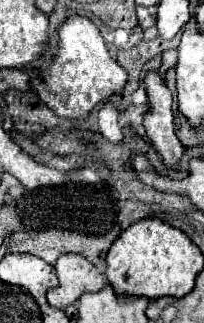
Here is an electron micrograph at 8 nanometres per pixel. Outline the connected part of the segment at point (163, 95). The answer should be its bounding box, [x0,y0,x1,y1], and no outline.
[145,72,185,170]

